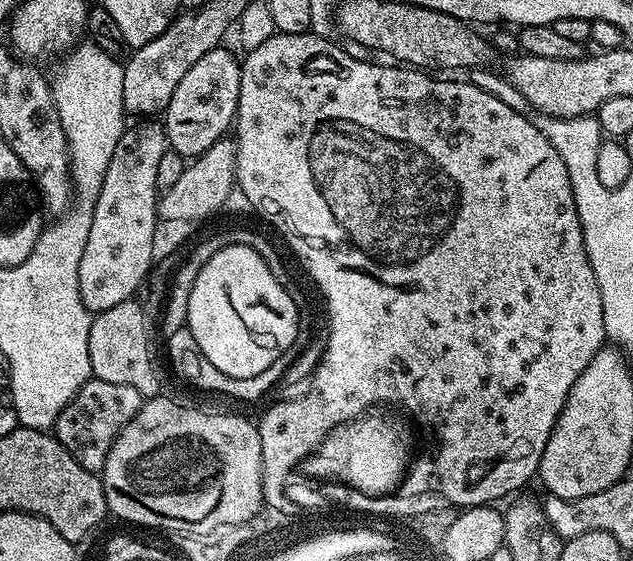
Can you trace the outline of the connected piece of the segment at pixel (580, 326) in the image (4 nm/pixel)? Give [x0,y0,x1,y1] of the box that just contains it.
[234,32,606,510]

